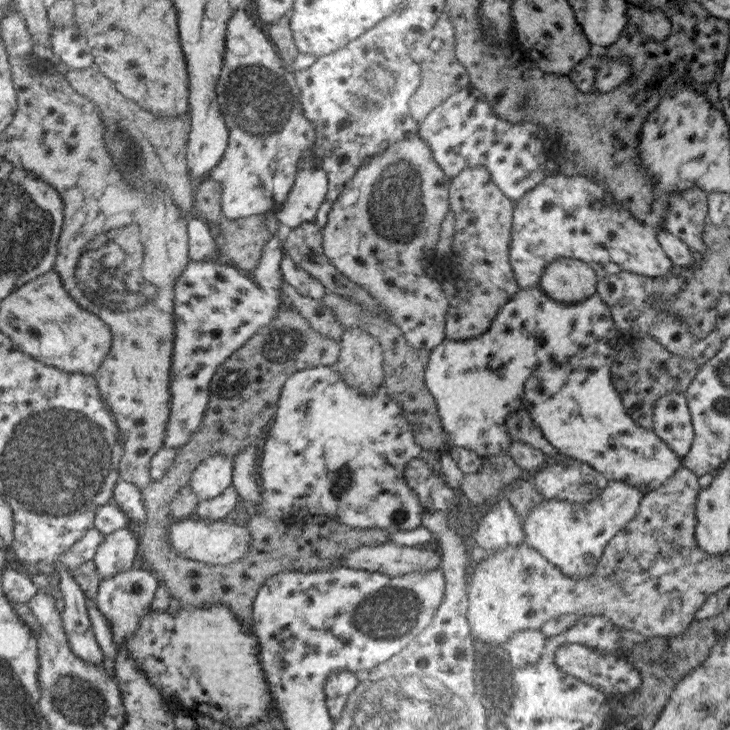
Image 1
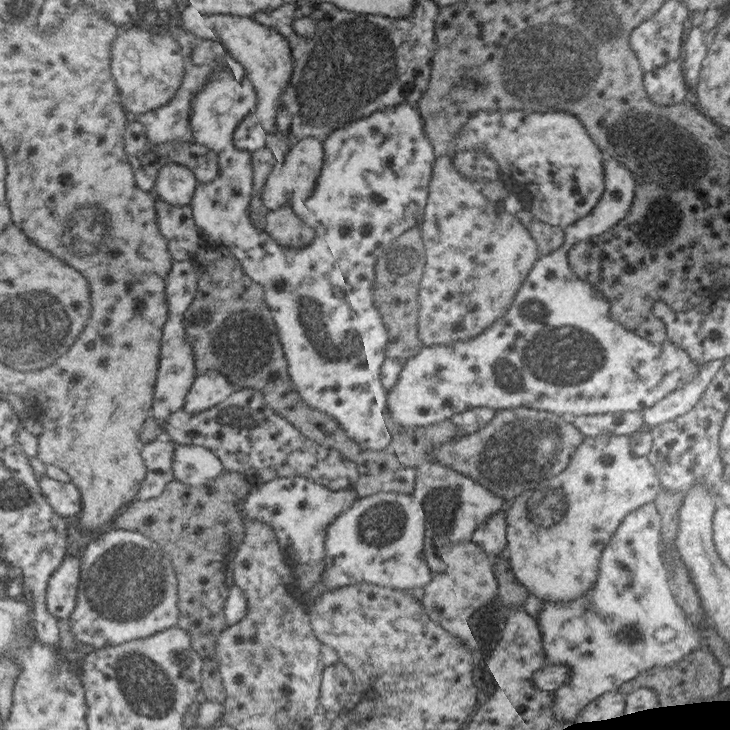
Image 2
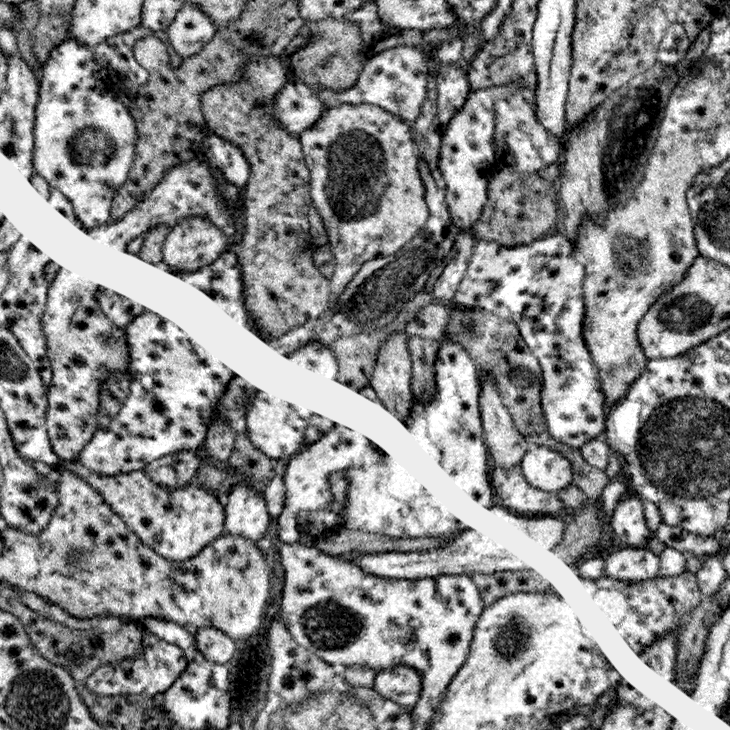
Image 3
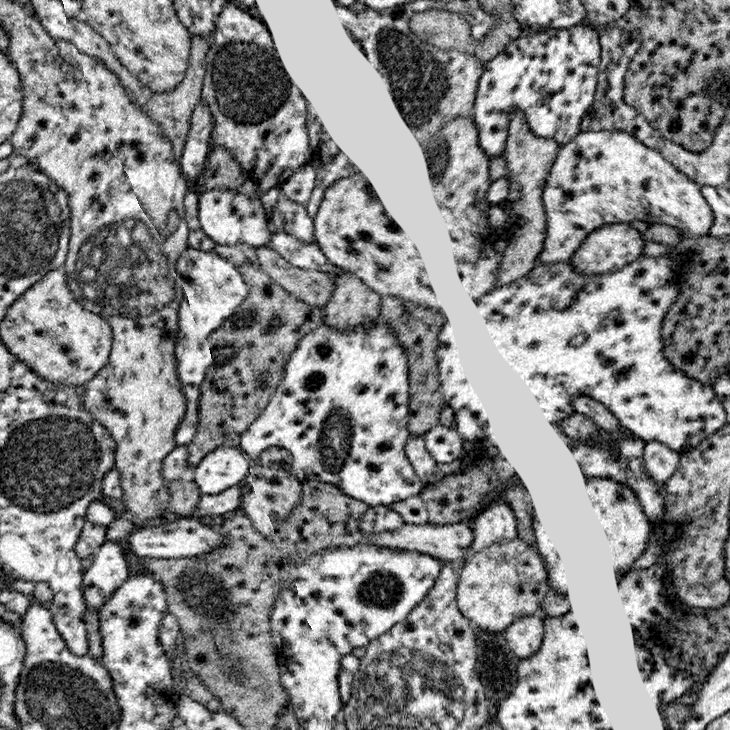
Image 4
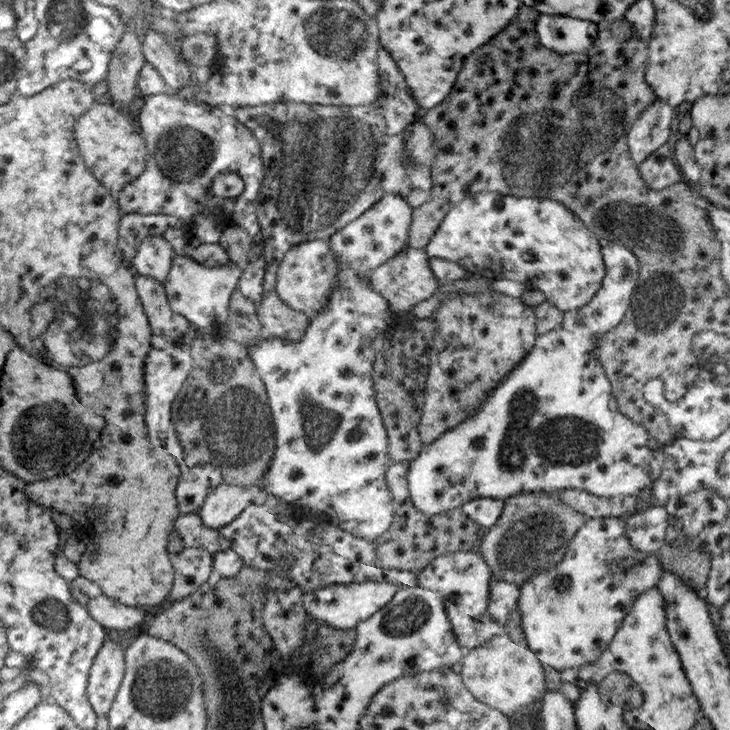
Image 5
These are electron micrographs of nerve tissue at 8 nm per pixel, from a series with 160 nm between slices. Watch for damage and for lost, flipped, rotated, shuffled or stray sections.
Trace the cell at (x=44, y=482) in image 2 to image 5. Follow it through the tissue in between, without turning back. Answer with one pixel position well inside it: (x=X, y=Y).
(x=108, y=611)

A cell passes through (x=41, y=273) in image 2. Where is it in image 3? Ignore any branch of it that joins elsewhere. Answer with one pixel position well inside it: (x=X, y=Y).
(x=709, y=298)

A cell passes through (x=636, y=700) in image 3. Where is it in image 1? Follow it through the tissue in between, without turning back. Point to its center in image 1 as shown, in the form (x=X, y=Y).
(x=78, y=625)

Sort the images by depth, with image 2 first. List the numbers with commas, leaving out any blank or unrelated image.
2, 5, 4, 1, 3

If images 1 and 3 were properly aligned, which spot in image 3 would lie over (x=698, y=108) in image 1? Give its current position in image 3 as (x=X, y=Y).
(x=55, y=89)

